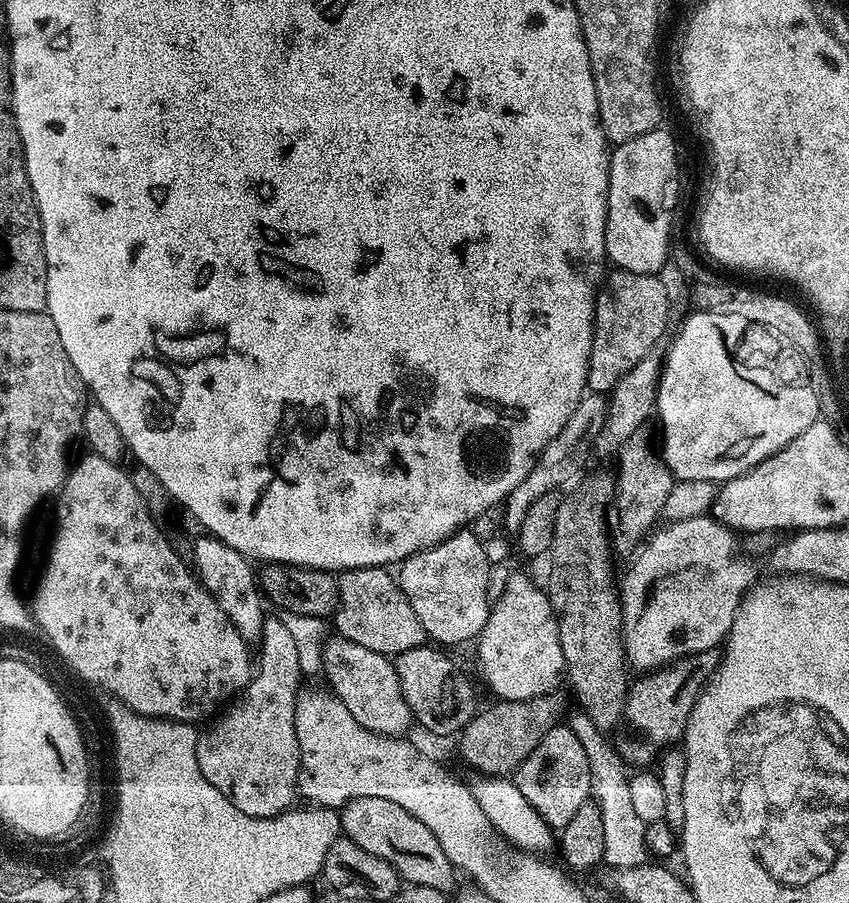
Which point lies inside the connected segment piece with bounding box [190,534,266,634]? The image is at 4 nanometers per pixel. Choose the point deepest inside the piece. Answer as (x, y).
(225, 573)

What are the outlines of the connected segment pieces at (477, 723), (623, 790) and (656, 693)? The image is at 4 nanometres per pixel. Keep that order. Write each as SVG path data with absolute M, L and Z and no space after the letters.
M539 698L526 701L500 700L494 702L488 709L479 711L470 723L459 733L460 756L484 778L508 778L515 773L521 762L528 757L528 752L534 750L536 743L557 723L556 704L552 698Z
M579 710L573 712L573 716L566 720L566 724L578 738L578 742L582 742L586 750L586 758L590 762L594 800L599 804L602 814L603 863L609 864L609 869L612 870L641 867L647 861L644 859L647 858L648 852L650 853L648 829L646 822L638 818L638 814L634 814L634 805L630 799L630 786L628 785L629 777L624 776L623 770L625 769L614 755L613 749L612 752L608 749L608 744L604 741L607 740L605 733L600 732L594 726L594 722L590 722L585 712Z
M719 651L700 652L688 661L677 663L671 670L660 670L655 674L645 675L637 684L635 681L631 685L626 701L626 724L632 727L632 732L625 734L624 741L620 744L620 752L618 748L619 759L625 765L651 765L648 763L652 759L653 763L658 753L671 745L668 743L679 736L681 739L687 729L692 708L696 705L706 681L719 668L721 659Z

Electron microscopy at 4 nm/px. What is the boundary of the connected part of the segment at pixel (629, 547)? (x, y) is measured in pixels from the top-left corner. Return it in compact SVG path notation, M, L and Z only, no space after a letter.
M644 430L635 432L618 449L620 469L614 475L614 491L610 497L610 511L606 516L610 544L617 553L635 553L645 543L646 537L657 527L656 519L661 519L666 498L670 498L672 493L672 471L666 466L663 455L657 449L656 452L652 449L646 433Z

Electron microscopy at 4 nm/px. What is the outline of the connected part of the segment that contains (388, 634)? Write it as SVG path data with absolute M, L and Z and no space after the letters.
M352 568L348 572L339 573L336 585L338 586L338 602L334 613L336 628L345 637L347 643L357 644L363 648L374 648L385 654L399 654L411 648L421 647L426 637L422 630L422 622L418 622L418 614L400 590L397 577L391 576L388 568Z

